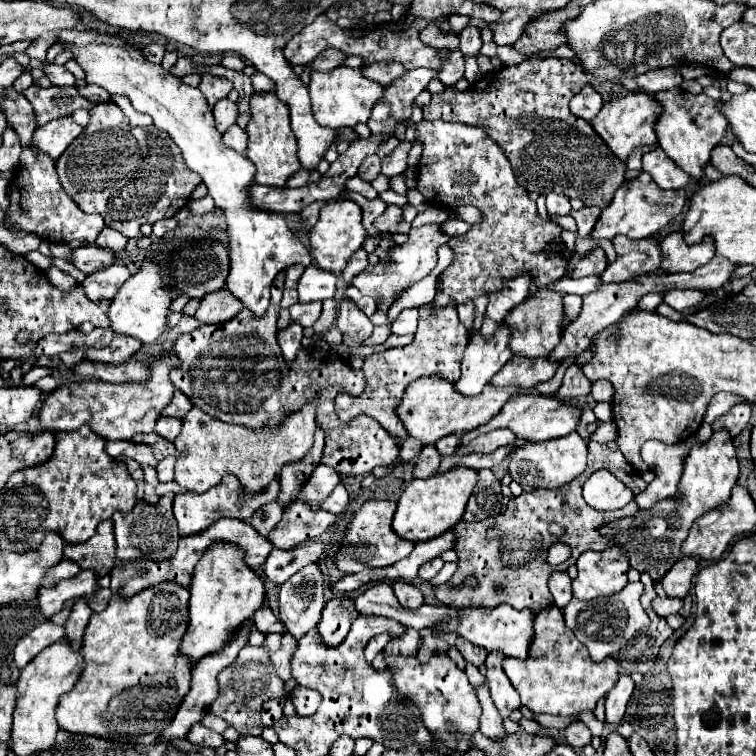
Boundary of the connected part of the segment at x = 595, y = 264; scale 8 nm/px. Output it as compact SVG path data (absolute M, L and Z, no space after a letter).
M596 247L594 251L590 251L588 255L584 255L574 267L572 271L568 271L568 277L572 279L580 279L586 275L600 275L606 269L606 255L602 247Z

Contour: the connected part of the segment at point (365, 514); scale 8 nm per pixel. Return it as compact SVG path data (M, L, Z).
M368 501L360 507L354 519L348 523L348 533L344 537L344 547L334 555L334 563L344 573L360 573L362 569L392 565L412 551L412 541L404 541L392 533L392 517L396 511L394 501Z

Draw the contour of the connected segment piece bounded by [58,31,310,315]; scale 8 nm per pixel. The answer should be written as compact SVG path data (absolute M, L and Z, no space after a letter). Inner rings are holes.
M60 31L58 41L68 45L74 59L84 67L86 81L104 87L110 95L126 95L132 107L148 113L156 129L166 131L180 147L188 169L198 173L208 187L216 207L222 207L226 217L230 275L226 287L256 315L264 315L270 303L270 285L278 271L290 265L310 265L308 249L294 239L292 231L280 213L258 211L250 203L250 185L256 169L252 161L222 143L222 135L214 129L212 111L200 89L184 85L176 75L164 71L162 65L152 65L128 41L120 37L100 35L96 31Z

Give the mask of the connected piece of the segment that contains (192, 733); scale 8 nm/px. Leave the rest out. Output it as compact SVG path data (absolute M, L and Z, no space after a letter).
M196 723L190 731L188 731L188 741L192 743L198 743L198 745L204 745L204 747L212 747L212 749L218 749L224 745L224 737L208 727L204 727L202 723Z

